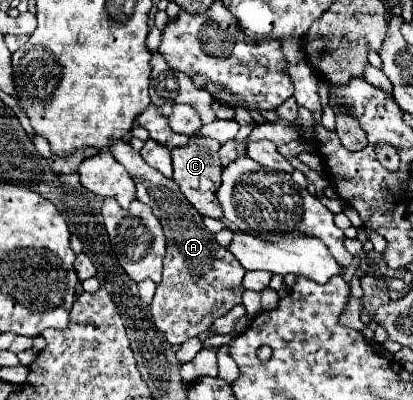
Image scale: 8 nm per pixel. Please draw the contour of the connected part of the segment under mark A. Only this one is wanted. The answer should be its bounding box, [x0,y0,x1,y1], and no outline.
[109,141,245,345]

